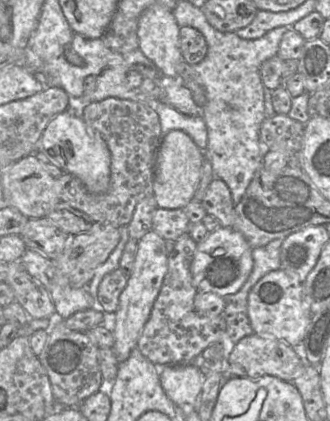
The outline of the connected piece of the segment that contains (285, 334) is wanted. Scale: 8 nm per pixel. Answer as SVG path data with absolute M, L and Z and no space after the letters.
M281 269L267 273L249 292L248 317L254 333L260 336L274 338L290 346L303 342L312 318L303 283Z

